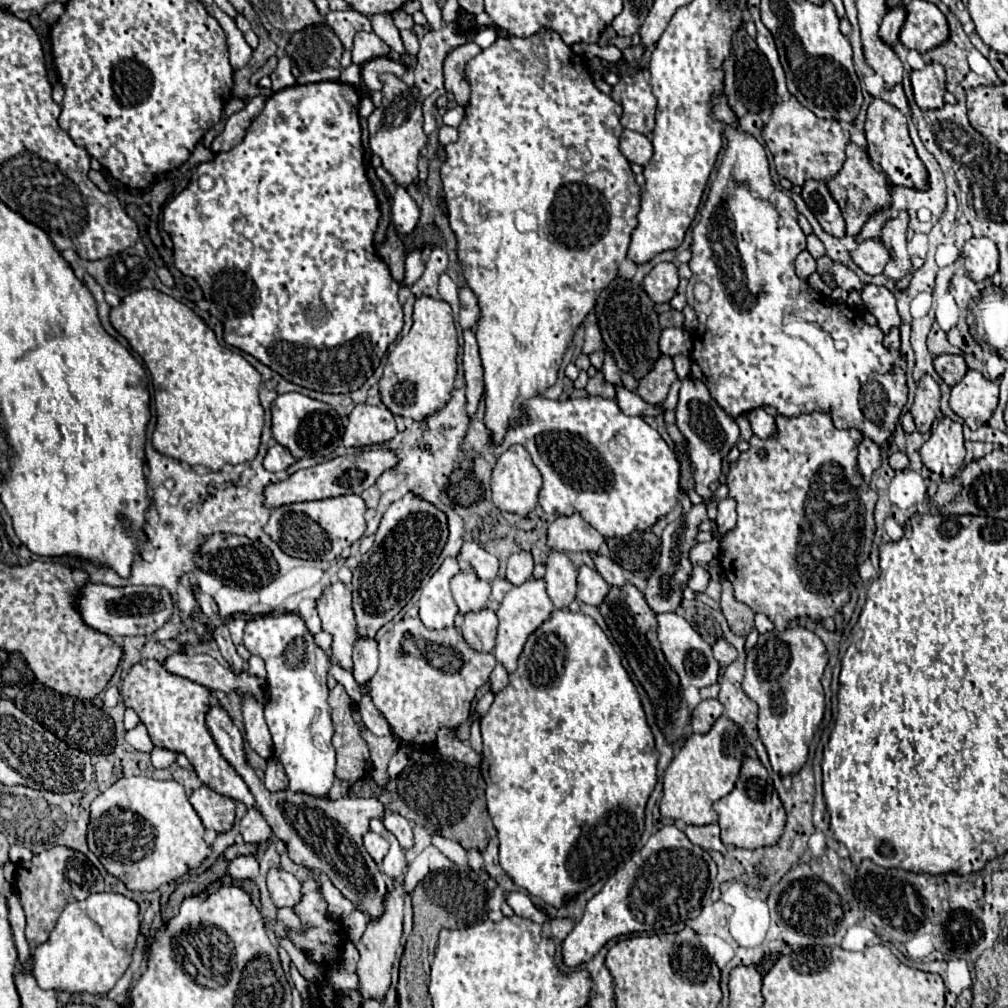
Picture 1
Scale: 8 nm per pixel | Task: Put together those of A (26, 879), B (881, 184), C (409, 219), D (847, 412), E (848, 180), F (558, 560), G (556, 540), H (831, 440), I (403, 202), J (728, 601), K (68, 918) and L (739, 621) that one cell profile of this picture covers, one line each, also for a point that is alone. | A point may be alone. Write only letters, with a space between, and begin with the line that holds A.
A
B E
C I
D
F
G
H
J L
K

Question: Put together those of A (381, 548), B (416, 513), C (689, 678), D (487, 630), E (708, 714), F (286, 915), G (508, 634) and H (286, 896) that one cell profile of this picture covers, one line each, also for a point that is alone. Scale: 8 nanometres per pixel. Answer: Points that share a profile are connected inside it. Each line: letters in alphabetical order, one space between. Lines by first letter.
A B
C
D
E
F
G
H

